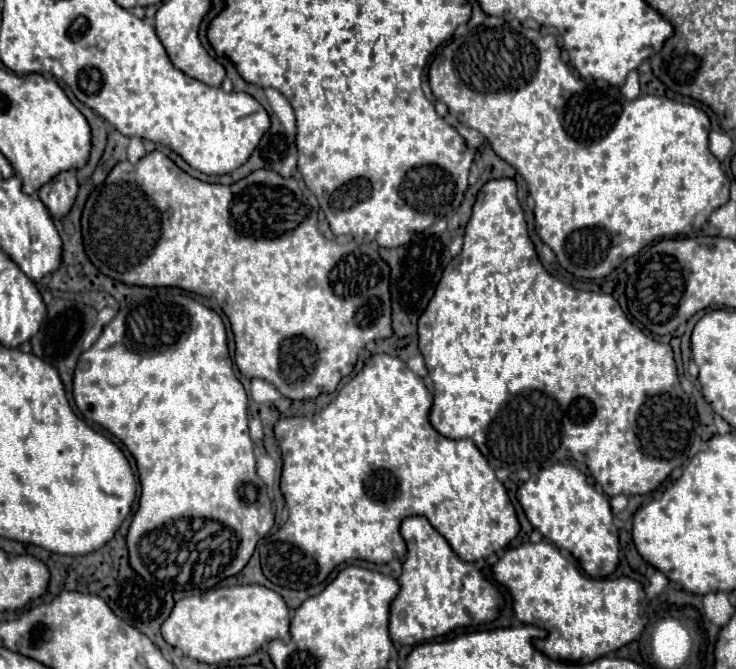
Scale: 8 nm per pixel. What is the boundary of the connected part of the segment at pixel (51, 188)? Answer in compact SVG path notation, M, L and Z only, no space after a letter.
M60 172L52 182L40 188L38 198L46 206L52 218L64 218L74 206L78 192L78 180L74 172Z

